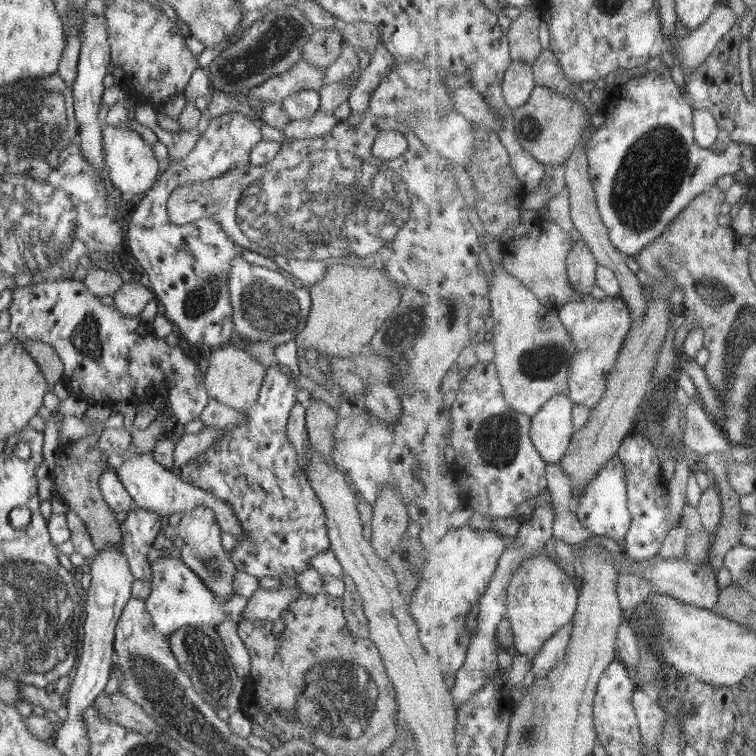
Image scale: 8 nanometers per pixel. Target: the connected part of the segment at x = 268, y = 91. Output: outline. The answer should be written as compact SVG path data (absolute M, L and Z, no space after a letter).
M301 59L290 70L269 78L249 92L256 100L281 103L285 97L302 89L319 91L324 72L324 67L314 66Z

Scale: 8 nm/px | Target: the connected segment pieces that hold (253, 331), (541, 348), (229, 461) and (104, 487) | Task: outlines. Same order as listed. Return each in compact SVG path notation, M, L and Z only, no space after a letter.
M242 254L231 260L227 290L230 293L233 332L242 339L261 340L279 345L296 338L306 326L311 309L308 290L287 280L279 271L254 266Z
M510 271L502 272L502 276L494 276L494 279L492 280L491 294L493 297L493 317L495 319L493 340L497 345L497 359L495 360L495 363L498 365L500 371L506 398L509 400L509 403L518 410L518 412L523 412L524 414L535 417L546 406L546 404L554 398L554 396L561 395L562 393L567 395L570 394L571 368L575 361L576 352L578 352L577 341L575 340L574 335L570 332L570 329L566 326L566 323L562 320L560 311L552 310L550 305L542 302L538 295L526 286L523 280L514 276Z
M274 362L274 365L266 369L258 400L246 410L245 420L232 429L220 430L213 447L193 458L191 462L194 465L184 465L180 478L187 483L194 482L195 487L199 486L228 504L242 523L247 538L237 540L238 545L231 552L231 561L236 570L254 575L258 580L260 577L280 580L282 574L295 578L298 572L310 568L308 561L329 548L331 542L327 535L325 510L309 485L306 474L297 465L296 449L292 446L289 435L286 435L285 424L297 402L296 395L300 387L291 376L282 372L280 364Z
M108 465L99 478L99 487L103 499L115 514L127 514L135 508L133 498L128 494L126 487L120 482L117 470Z

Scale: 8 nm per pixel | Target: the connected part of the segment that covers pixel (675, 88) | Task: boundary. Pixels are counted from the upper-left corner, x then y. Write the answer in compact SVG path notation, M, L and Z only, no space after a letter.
M660 65L656 69L646 71L644 74L638 75L630 79L624 85L618 85L613 91L614 96L608 104L608 113L605 117L605 125L603 128L598 128L597 133L591 138L588 145L588 156L590 156L590 170L593 177L593 182L599 197L599 206L606 225L610 228L612 240L618 248L621 248L626 255L638 256L649 244L652 244L656 239L660 239L662 235L669 231L671 225L677 220L677 217L684 213L698 197L704 195L710 189L713 189L720 178L726 175L734 175L738 170L744 169L744 157L742 154L742 144L735 141L729 151L720 153L716 149L704 147L698 143L697 132L695 129L696 108L688 102L688 98L682 92L683 86L678 86L678 82L674 80L674 74L670 67Z

